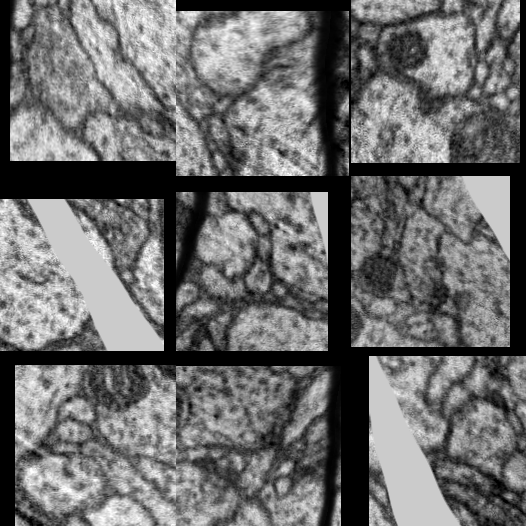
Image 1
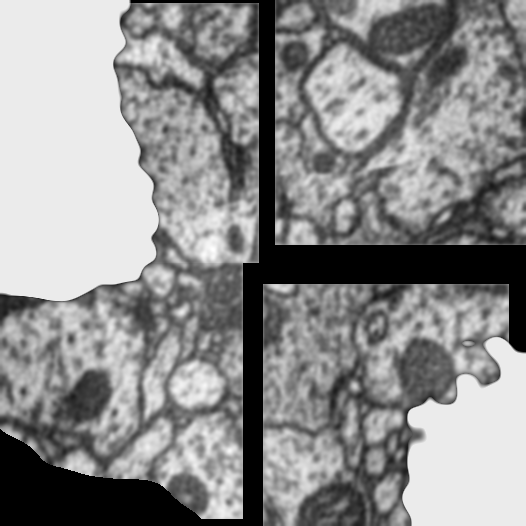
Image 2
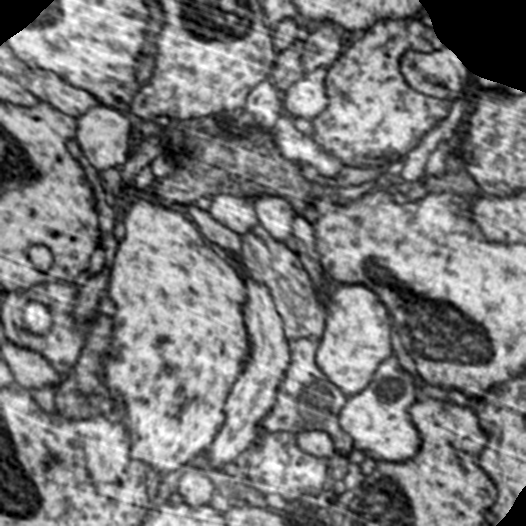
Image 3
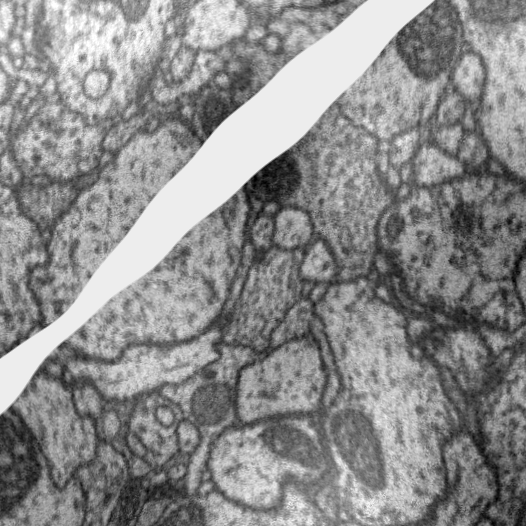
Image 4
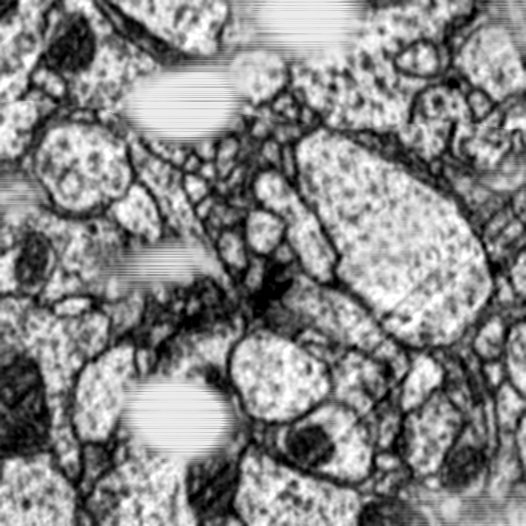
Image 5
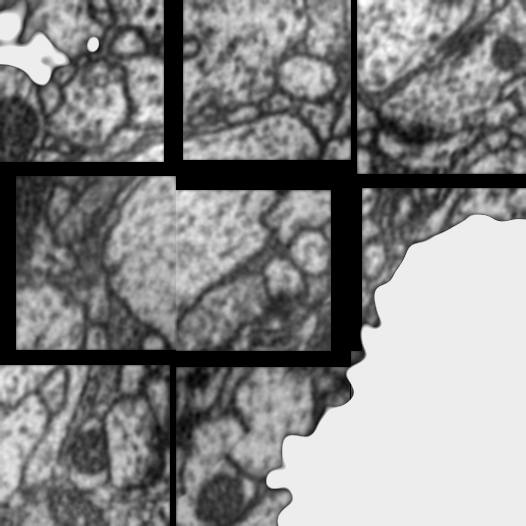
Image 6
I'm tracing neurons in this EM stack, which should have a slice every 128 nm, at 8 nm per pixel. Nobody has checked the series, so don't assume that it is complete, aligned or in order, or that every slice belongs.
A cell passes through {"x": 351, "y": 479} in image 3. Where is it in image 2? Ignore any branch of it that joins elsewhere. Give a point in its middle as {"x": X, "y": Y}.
{"x": 248, "y": 91}

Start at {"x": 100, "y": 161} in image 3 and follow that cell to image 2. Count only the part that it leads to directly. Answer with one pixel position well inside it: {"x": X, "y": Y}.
{"x": 197, "y": 385}

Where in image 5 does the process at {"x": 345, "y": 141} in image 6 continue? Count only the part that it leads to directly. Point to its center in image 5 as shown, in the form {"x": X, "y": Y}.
{"x": 317, "y": 256}

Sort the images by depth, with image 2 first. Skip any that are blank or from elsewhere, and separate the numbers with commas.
2, 4, 3, 1, 5, 6

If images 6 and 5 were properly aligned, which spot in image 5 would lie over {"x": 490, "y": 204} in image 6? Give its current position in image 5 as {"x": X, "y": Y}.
{"x": 103, "y": 157}

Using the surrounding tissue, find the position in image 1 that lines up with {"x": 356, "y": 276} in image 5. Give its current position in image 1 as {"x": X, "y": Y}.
{"x": 125, "y": 58}

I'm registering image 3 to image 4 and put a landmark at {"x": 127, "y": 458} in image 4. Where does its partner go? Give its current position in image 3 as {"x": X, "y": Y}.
{"x": 273, "y": 501}

